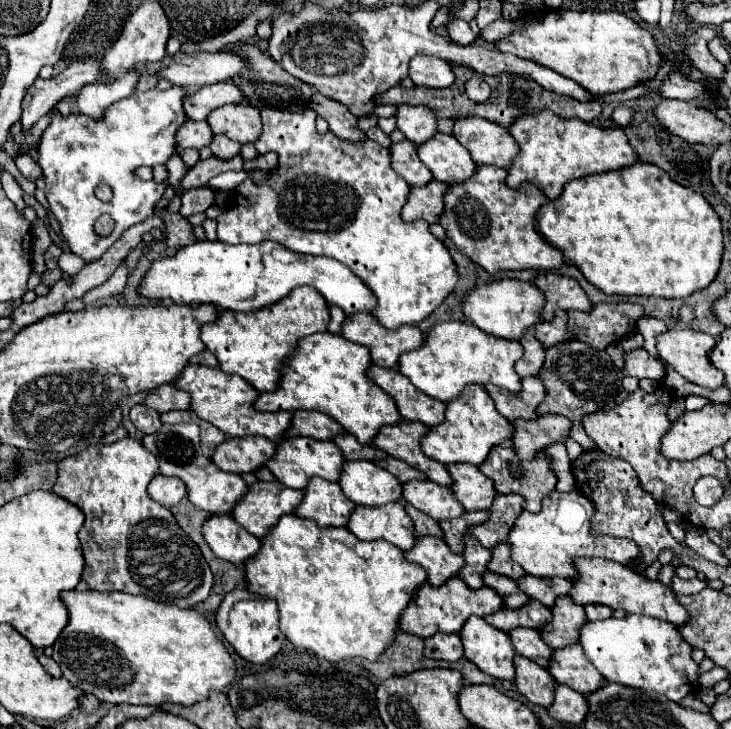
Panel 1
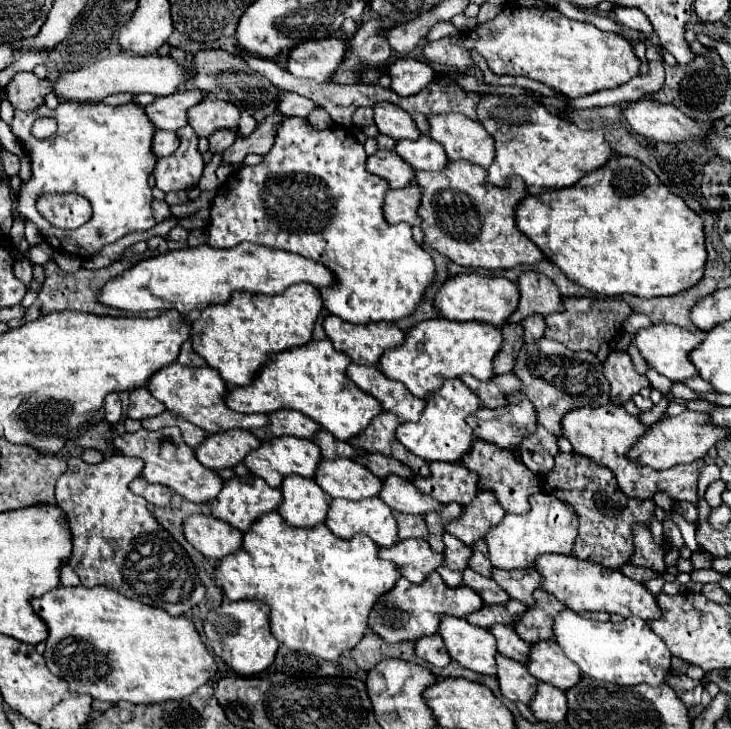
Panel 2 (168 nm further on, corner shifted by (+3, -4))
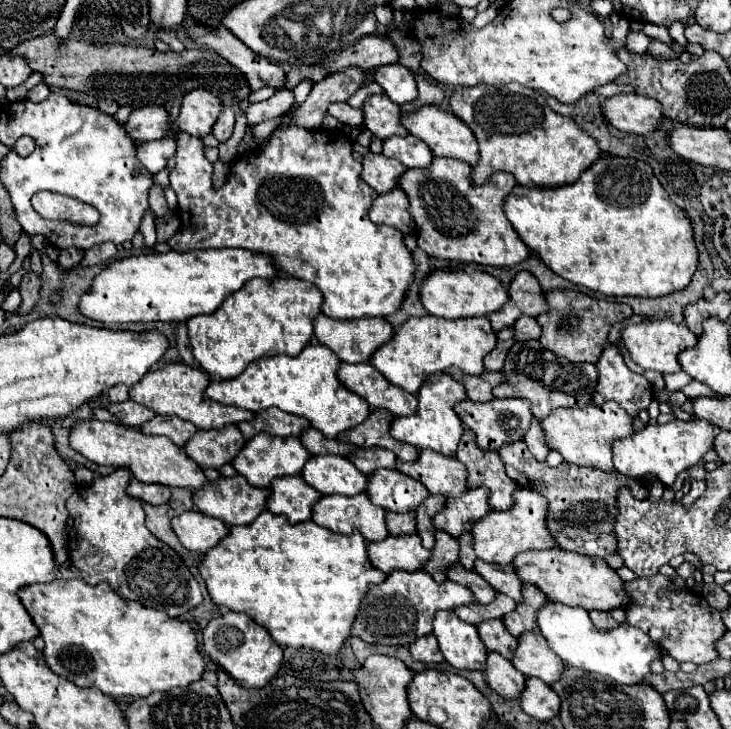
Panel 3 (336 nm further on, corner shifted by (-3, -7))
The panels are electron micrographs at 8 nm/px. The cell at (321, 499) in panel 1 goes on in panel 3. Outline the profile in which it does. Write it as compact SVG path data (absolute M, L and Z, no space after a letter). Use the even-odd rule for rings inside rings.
M281 476L271 484L267 510L287 516L291 524L301 524L311 520L313 506L321 500L321 496L323 494L305 484L301 476Z

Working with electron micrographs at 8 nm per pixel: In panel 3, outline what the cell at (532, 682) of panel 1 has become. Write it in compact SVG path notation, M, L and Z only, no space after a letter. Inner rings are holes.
M497 652L487 654L487 666L485 666L485 676L489 686L503 698L513 700L519 698L519 692L523 690L525 676L503 656Z

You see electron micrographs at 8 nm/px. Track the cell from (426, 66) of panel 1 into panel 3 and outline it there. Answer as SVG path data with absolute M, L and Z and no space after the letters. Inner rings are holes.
M387 64L375 70L373 80L383 86L387 96L395 104L407 104L417 98L417 82L409 68L403 64Z

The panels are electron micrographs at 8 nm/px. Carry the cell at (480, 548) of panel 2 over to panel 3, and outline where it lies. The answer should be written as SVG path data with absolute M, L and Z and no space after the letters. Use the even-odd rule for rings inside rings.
M465 532L463 536L459 536L459 544L461 544L459 562L461 562L467 570L473 570L473 564L475 564L475 560L477 560L477 556L475 556L475 550L473 550L471 532Z

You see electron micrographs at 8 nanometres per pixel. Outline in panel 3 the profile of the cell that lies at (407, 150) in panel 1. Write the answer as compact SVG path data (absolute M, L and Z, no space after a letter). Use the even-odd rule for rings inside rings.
M369 152L363 158L363 172L361 178L375 188L379 194L389 192L391 188L399 186L399 178L403 176L407 168L403 168L403 164L399 164L399 160L391 160L383 154L373 154Z

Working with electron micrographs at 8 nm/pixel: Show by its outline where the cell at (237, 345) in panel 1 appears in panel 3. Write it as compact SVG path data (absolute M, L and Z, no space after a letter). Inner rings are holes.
M285 276L285 278L277 278L273 284L269 284L267 280L253 278L241 290L229 294L215 312L187 320L193 356L213 380L231 380L231 378L239 376L247 368L247 364L251 364L253 360L259 360L263 356L269 356L269 354L299 356L299 352L309 344L309 340L313 336L313 320L321 312L321 302L323 302L323 298L321 298L319 288L315 288L315 284L311 284L307 280Z

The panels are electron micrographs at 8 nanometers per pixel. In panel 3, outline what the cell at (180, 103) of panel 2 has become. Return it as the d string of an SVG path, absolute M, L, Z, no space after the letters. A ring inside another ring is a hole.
M141 106L131 112L129 120L125 122L125 128L137 144L159 140L167 136L167 128L169 128L167 108L165 106Z

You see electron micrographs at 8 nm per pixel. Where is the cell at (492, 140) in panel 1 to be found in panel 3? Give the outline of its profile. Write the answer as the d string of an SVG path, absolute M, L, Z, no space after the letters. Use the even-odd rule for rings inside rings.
M423 106L423 108L403 116L403 126L409 130L409 134L413 134L419 140L423 140L425 144L429 144L429 148L433 150L433 156L463 160L471 166L475 166L479 162L479 148L477 148L479 144L475 144L475 134L453 112L445 112L437 106Z

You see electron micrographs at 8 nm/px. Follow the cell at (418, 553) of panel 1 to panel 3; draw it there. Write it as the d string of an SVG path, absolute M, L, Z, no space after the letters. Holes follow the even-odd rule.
M417 534L411 536L387 536L381 542L369 542L369 560L385 574L393 570L417 572L431 558L431 552L423 548Z

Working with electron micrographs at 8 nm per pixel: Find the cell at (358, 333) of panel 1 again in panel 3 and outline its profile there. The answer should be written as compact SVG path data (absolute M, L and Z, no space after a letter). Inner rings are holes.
M319 314L315 318L315 336L329 346L339 360L359 364L369 362L371 354L393 338L393 326L387 320L335 320Z

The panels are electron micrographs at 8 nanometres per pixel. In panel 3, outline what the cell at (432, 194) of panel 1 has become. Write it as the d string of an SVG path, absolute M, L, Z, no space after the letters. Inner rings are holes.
M401 188L379 194L369 210L369 216L375 224L395 226L403 234L411 234L415 230L415 222L409 214L409 200Z

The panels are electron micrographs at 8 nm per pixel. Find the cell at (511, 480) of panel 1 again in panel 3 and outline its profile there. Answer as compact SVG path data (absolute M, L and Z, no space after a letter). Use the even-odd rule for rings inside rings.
M465 428L461 436L457 458L467 466L469 488L489 488L489 502L495 510L507 510L511 508L511 504L515 504L513 492L519 486L507 476L503 460L499 460L497 452L481 450L475 444L475 434L469 428Z

